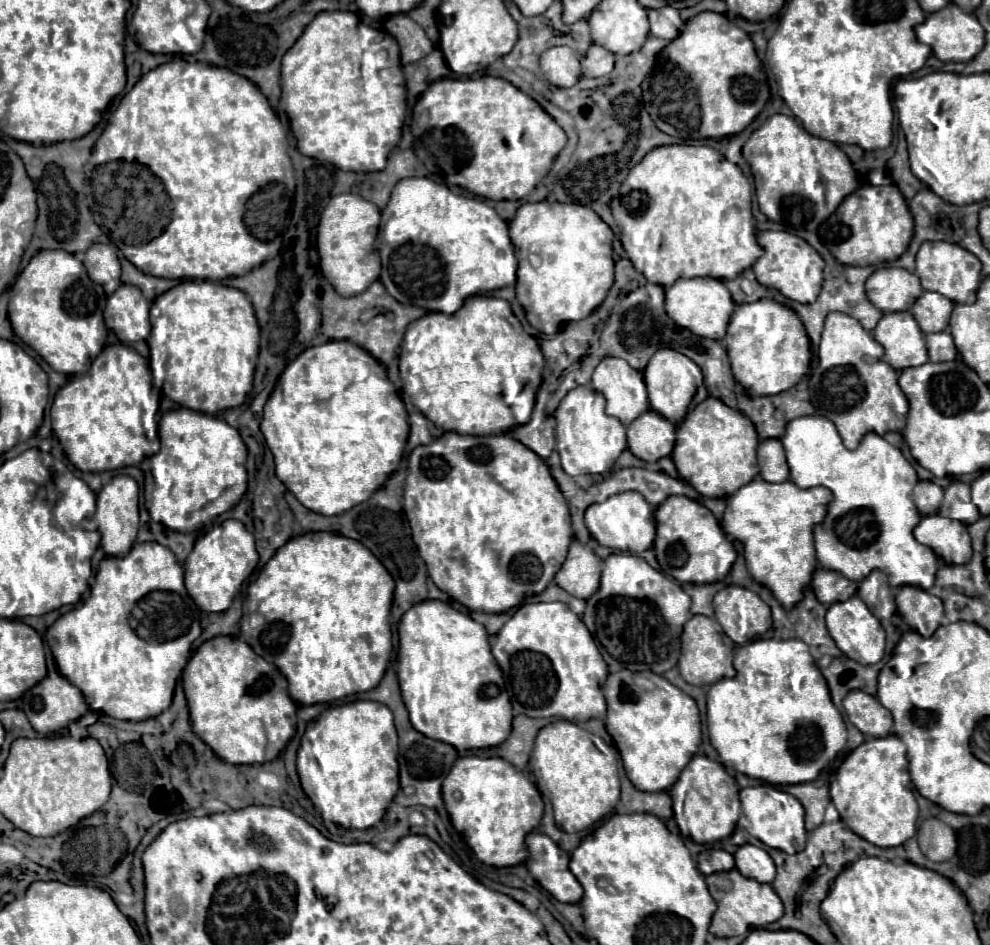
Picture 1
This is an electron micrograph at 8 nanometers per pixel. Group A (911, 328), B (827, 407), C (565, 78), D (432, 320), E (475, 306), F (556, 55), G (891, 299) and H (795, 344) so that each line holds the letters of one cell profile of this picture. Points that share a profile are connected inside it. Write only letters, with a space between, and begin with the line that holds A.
A
B
C F
D E
G
H

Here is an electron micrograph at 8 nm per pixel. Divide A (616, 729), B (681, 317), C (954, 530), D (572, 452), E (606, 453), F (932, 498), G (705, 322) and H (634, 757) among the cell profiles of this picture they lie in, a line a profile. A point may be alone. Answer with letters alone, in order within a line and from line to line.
A H
B G
C
D E
F

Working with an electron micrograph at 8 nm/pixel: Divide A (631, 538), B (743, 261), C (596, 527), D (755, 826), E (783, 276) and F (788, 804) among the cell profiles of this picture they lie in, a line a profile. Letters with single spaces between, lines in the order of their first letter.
A C
B
D F
E

